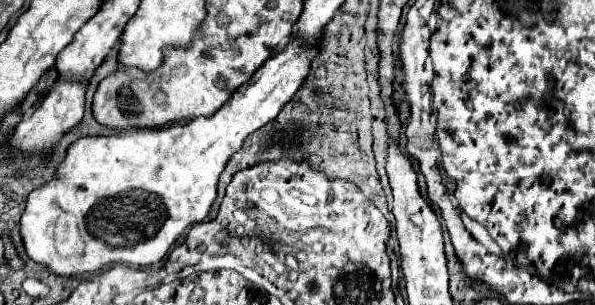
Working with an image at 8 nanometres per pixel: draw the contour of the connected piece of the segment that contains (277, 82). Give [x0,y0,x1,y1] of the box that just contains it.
[21,40,317,276]

